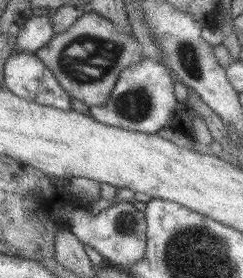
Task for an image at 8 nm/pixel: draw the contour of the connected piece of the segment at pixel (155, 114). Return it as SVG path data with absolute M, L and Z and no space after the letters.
M143 56L143 60L121 70L108 100L101 107L87 106L89 116L101 124L147 134L170 128L177 101L173 96L173 79L169 72L163 63Z

